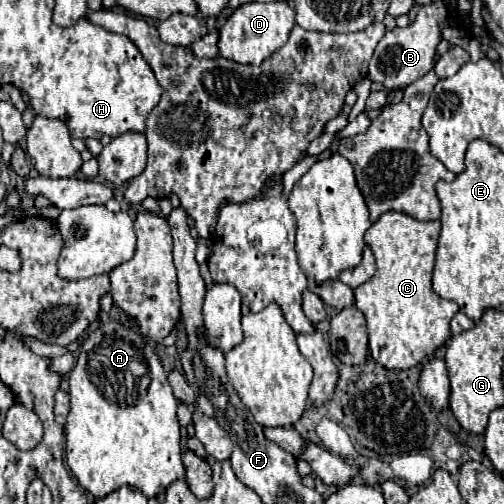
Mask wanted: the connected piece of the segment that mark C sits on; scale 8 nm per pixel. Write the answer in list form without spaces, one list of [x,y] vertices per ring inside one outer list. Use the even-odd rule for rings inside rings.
[[[394,210],[384,212],[364,234],[366,244],[374,252],[378,270],[368,282],[364,282],[354,290],[354,302],[356,302],[356,308],[366,316],[370,354],[376,364],[382,364],[388,370],[408,370],[420,364],[424,358],[432,356],[450,338],[450,320],[460,308],[456,302],[444,300],[432,290],[432,268],[434,268],[438,236],[440,236],[438,220],[422,222]]]

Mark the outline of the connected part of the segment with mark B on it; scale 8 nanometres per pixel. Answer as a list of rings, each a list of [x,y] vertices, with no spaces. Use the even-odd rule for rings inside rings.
[[[434,2],[430,6],[422,6],[418,10],[416,20],[406,28],[394,28],[384,34],[384,38],[378,42],[374,56],[368,66],[368,78],[372,82],[380,82],[386,88],[404,88],[412,82],[420,80],[426,72],[434,68],[434,50],[438,42],[442,40],[442,22],[446,18],[448,10],[444,2]]]

